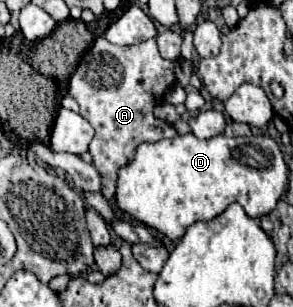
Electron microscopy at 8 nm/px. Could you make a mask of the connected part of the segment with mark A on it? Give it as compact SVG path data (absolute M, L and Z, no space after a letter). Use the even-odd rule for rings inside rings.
M97 37L81 57L77 69L69 79L67 91L79 103L79 113L95 127L95 137L89 145L89 153L93 157L93 167L103 179L101 189L107 199L115 197L113 189L117 171L133 157L133 151L139 143L177 137L173 125L167 125L153 115L155 105L159 105L155 95L165 95L173 85L173 61L159 55L155 39L119 47L105 41L105 37Z

